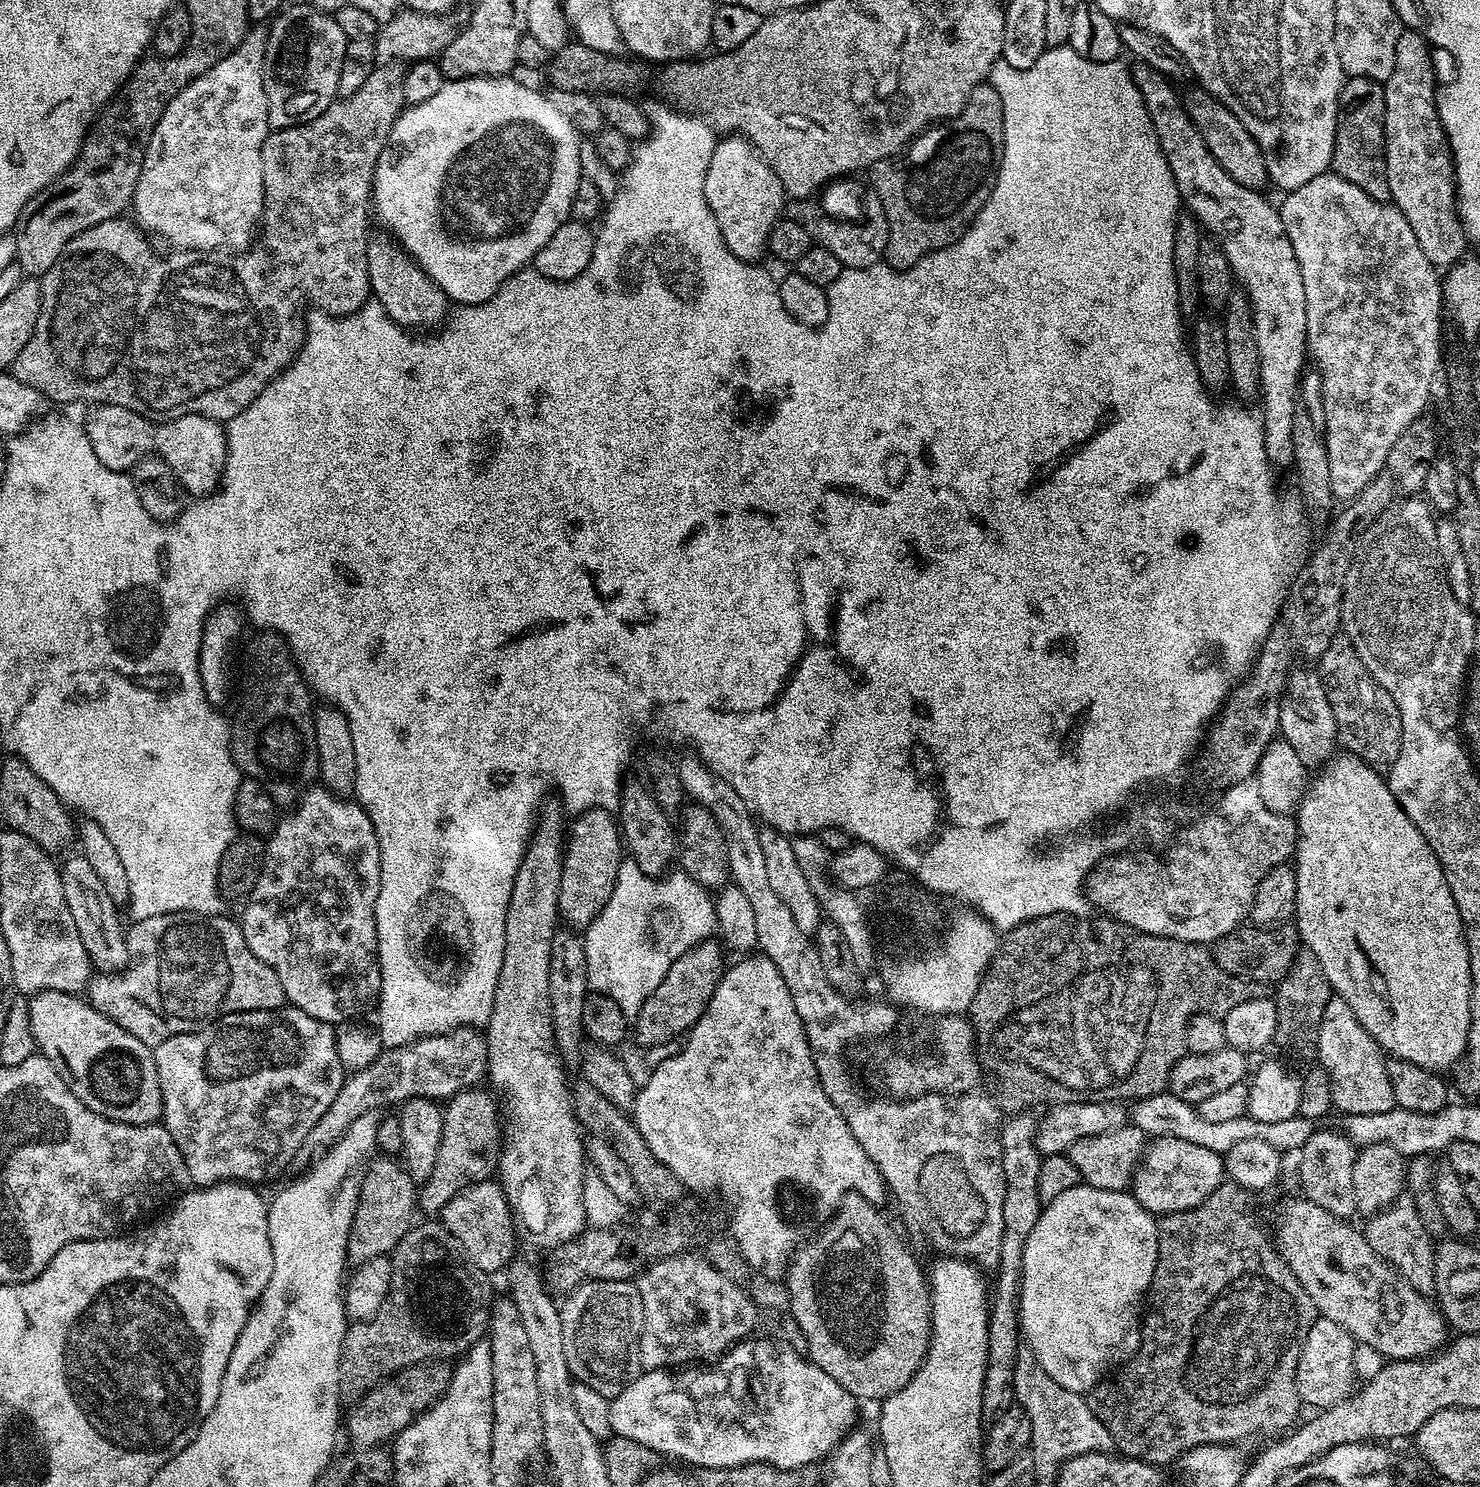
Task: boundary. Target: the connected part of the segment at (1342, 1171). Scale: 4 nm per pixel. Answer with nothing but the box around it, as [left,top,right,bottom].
[1298,1127,1358,1218]

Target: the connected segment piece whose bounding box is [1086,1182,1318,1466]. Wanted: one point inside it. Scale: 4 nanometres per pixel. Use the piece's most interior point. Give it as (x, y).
(1225, 1321)

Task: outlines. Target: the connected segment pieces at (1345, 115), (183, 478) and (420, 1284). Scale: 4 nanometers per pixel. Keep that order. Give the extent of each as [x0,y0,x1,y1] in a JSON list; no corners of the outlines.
[[1331,76,1391,201],[82,404,228,498],[340,1223,494,1398]]

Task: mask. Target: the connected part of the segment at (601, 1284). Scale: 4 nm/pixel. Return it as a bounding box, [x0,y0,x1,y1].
[559,1280,642,1398]

